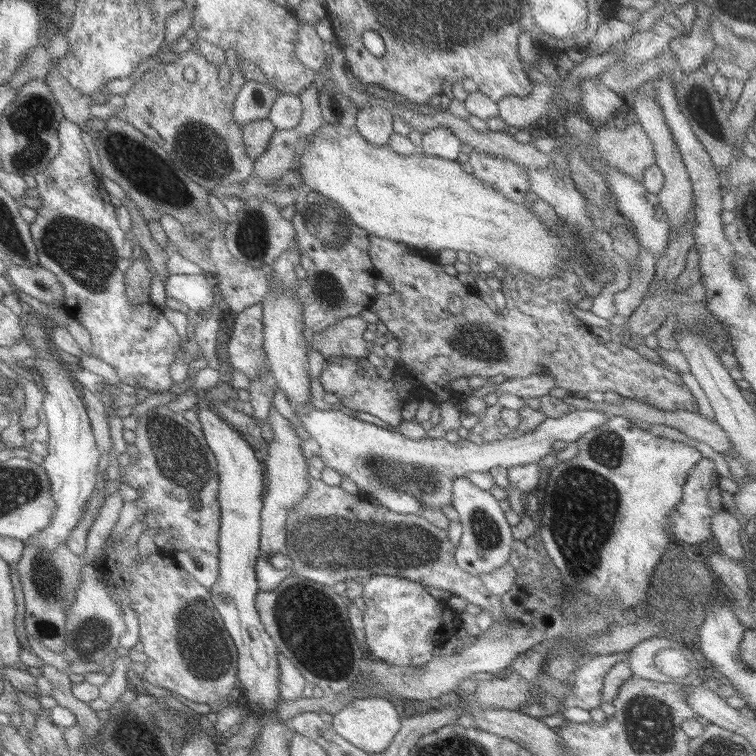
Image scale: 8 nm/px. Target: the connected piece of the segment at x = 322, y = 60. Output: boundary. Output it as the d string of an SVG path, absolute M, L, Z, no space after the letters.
M306 22L299 24L295 55L304 66L318 72L327 63L328 54L323 51L324 41L318 37L314 25Z

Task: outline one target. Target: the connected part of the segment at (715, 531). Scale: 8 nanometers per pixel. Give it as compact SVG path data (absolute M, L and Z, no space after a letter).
M727 510L718 511L712 515L709 523L710 531L716 540L720 553L728 555L730 559L742 561L748 552L748 545L742 542L744 538L744 526Z

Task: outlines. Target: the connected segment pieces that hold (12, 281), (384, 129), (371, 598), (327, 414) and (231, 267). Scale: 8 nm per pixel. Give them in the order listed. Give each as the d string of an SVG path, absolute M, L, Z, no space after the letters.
M8 262L4 276L12 287L40 302L63 305L63 288L56 276L40 266L22 267Z
M373 102L359 109L353 130L374 146L387 146L390 136L395 133L392 130L393 120L392 112L383 103Z
M376 574L363 583L362 598L366 604L363 611L365 632L364 649L369 657L397 667L416 667L430 662L434 648L443 646L451 637L457 636L462 626L460 613L447 605L446 601L436 600L424 584L406 578Z
M571 408L567 414L560 418L545 417L534 431L520 434L512 434L506 439L501 436L494 441L482 444L472 443L466 439L452 443L446 438L430 438L424 436L420 440L411 440L408 433L394 432L383 427L361 421L353 414L351 416L343 411L335 409L304 409L296 413L302 428L310 434L310 439L314 439L319 446L318 456L322 459L325 466L334 468L341 475L342 480L352 480L359 488L361 494L386 507L389 511L395 511L399 514L421 514L424 507L442 510L442 506L452 505L452 487L457 478L464 477L468 472L486 472L491 468L512 468L516 466L526 466L526 464L538 463L541 458L550 454L550 448L556 441L574 442L582 435L588 433L590 429L596 428L602 423L608 422L612 416L608 413L596 410L581 410Z
M222 239L209 245L208 254L215 267L212 276L218 297L229 309L238 314L248 306L263 302L270 280L266 270L253 268L233 258Z

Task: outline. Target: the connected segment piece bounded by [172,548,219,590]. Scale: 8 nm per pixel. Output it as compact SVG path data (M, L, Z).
M194 548L174 551L172 557L180 568L186 570L192 578L195 578L208 590L218 578L219 557Z

